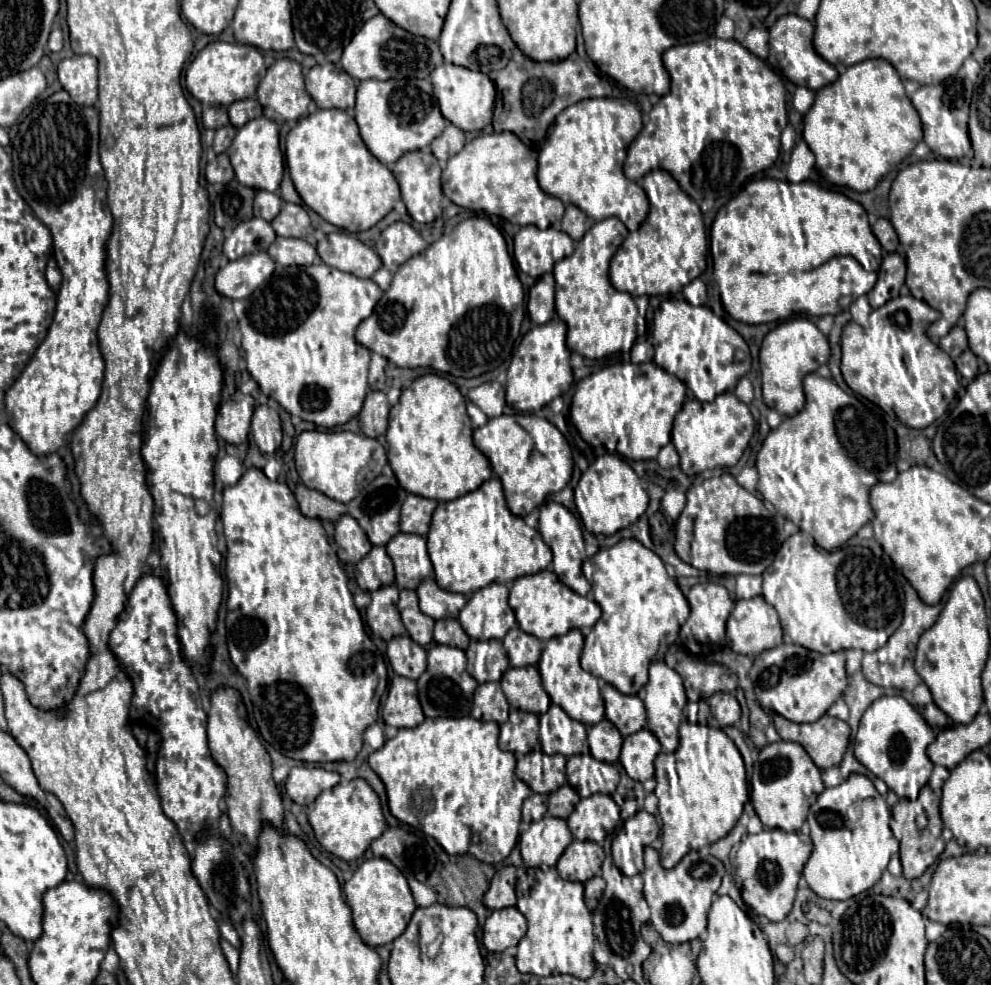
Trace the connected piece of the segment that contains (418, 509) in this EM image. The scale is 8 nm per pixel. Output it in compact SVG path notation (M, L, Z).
M409 494L401 508L401 532L425 536L431 524L431 514L437 508L435 500Z

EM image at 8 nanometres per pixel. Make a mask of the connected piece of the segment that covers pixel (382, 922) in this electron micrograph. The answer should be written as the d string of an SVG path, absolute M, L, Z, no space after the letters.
M385 858L365 860L357 868L353 878L345 882L343 892L345 892L345 902L353 914L353 926L357 930L357 934L371 948L389 944L399 934L403 934L405 926L409 924L409 920L417 908L405 876L395 866L391 866L391 862L387 862Z

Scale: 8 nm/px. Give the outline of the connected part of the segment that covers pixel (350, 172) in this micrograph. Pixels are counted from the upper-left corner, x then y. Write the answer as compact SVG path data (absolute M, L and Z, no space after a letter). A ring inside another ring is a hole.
M317 110L315 114L303 116L297 122L297 126L287 134L285 158L287 158L287 168L295 184L295 190L299 192L303 202L313 212L317 212L325 222L343 228L351 234L373 228L383 216L387 216L393 210L395 202L401 198L395 176L385 164L381 164L367 150L367 146L359 136L355 120L345 110Z

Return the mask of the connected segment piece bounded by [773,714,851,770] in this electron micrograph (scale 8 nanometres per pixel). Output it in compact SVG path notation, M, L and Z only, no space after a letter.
M773 714L773 724L785 742L801 744L817 768L831 768L843 760L849 742L849 724L829 714L813 724L795 724L779 714Z

